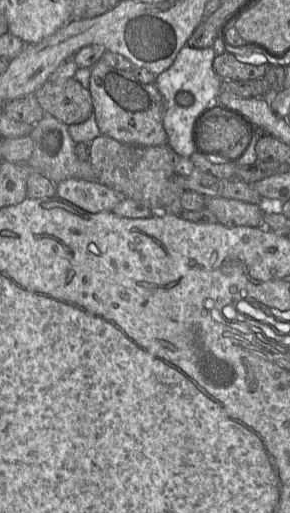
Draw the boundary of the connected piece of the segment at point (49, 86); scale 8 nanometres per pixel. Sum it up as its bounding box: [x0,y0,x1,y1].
[34,78,93,126]

